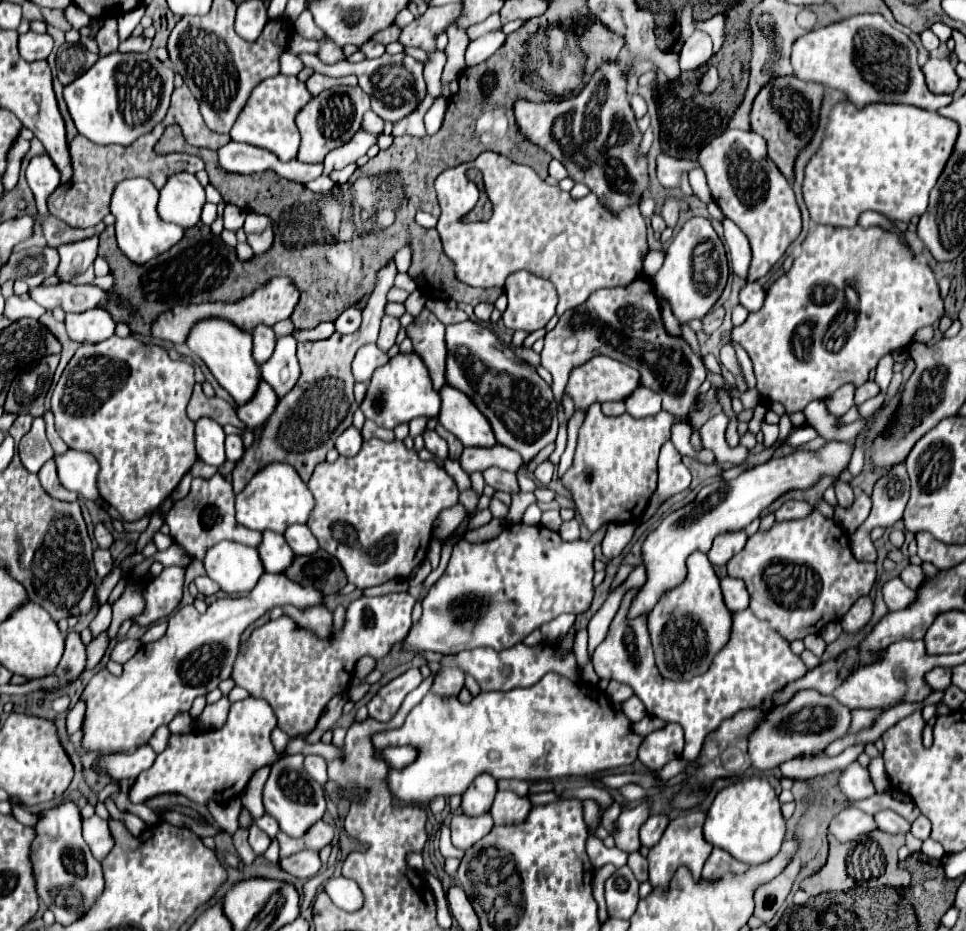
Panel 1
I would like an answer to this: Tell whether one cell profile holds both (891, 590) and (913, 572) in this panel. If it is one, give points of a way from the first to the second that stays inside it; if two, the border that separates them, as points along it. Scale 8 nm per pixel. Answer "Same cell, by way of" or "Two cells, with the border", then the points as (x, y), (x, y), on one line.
Two cells, with the border (899, 578), (904, 582), (904, 585), (907, 585), (912, 591), (915, 592)

